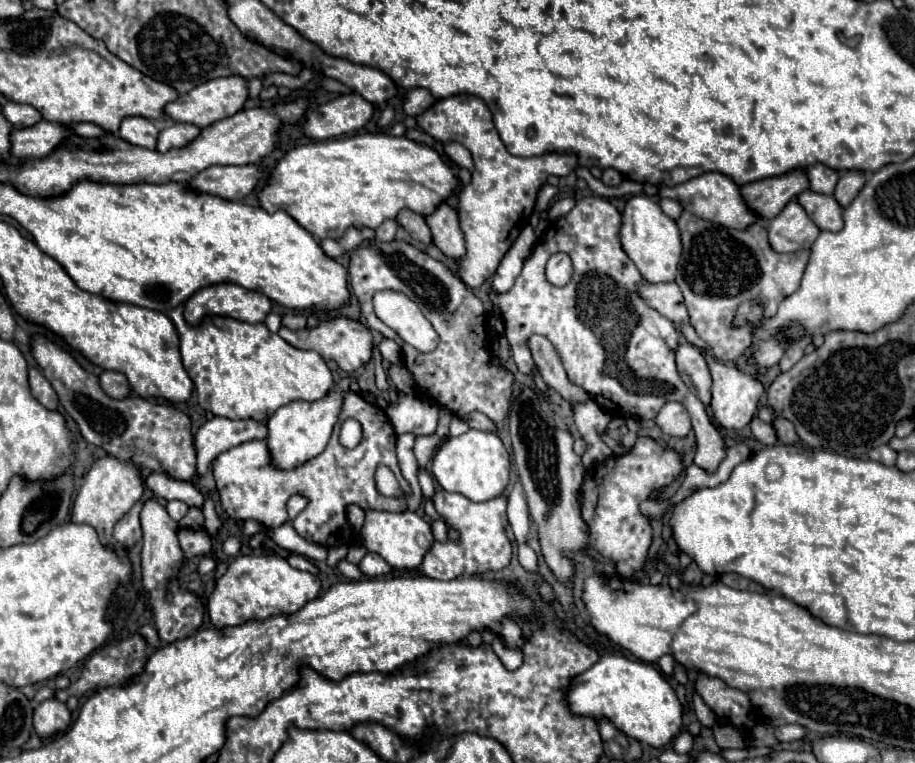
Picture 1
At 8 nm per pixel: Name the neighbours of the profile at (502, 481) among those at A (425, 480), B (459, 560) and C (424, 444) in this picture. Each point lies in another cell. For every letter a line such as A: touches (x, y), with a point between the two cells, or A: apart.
A: touches (431, 475)
B: touches (468, 498)
C: touches (435, 453)

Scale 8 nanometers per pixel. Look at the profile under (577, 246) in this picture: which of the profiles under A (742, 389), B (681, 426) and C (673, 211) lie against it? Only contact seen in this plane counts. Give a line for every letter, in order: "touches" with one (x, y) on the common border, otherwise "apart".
A: touches (712, 418)
B: touches (682, 405)
C: apart

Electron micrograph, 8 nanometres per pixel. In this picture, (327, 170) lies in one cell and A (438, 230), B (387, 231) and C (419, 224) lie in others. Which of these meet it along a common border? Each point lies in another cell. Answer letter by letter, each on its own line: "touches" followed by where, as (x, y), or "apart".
A: touches (434, 208)
B: touches (384, 220)
C: touches (409, 209)

